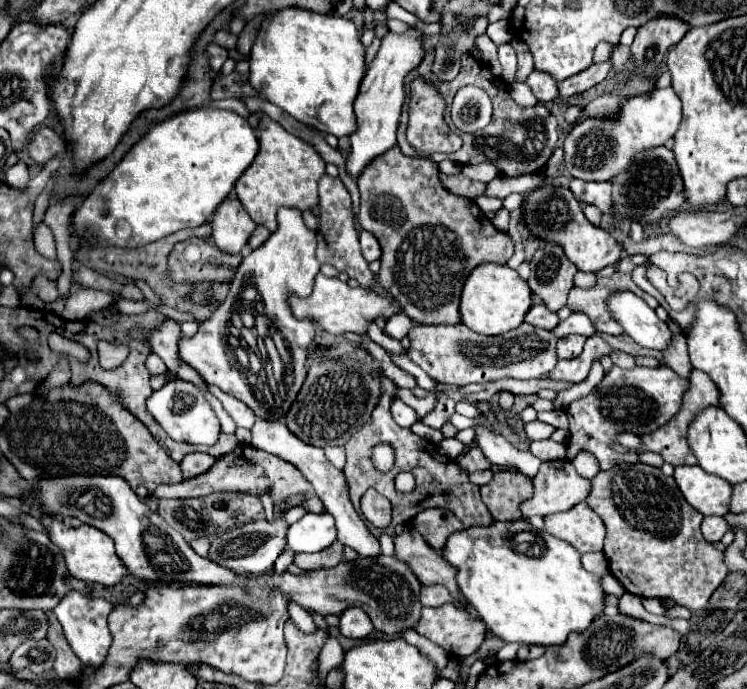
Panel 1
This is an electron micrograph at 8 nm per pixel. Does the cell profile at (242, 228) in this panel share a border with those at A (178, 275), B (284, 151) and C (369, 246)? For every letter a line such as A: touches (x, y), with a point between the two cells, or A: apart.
A: touches (224, 251)
B: touches (244, 208)
C: apart

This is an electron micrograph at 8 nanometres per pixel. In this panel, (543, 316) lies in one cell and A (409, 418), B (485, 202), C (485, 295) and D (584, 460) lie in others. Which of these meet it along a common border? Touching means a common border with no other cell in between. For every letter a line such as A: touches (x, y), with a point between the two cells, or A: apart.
A: apart
B: apart
C: touches (526, 312)
D: apart

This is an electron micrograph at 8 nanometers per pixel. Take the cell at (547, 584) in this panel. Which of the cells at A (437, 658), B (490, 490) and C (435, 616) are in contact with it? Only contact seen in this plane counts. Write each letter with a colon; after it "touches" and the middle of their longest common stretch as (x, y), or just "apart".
A: apart
B: touches (508, 520)
C: touches (479, 617)

